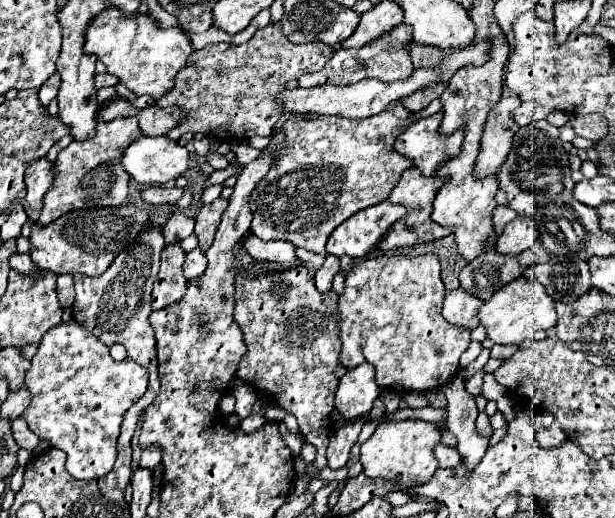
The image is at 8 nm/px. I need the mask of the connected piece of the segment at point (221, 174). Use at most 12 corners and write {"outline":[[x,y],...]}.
{"outline":[[230,166],[215,170],[207,177],[203,188],[221,184],[227,178],[238,175],[243,166]]}

